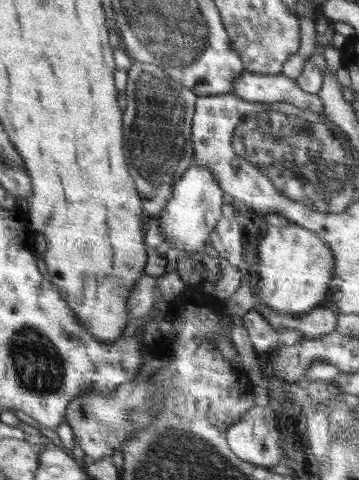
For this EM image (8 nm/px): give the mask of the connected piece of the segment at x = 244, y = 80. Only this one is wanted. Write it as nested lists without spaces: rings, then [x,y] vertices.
[[[244,71],[235,79],[232,94],[249,102],[291,103],[300,110],[308,110],[325,117],[321,97],[302,91],[294,79],[283,73],[263,75]]]

